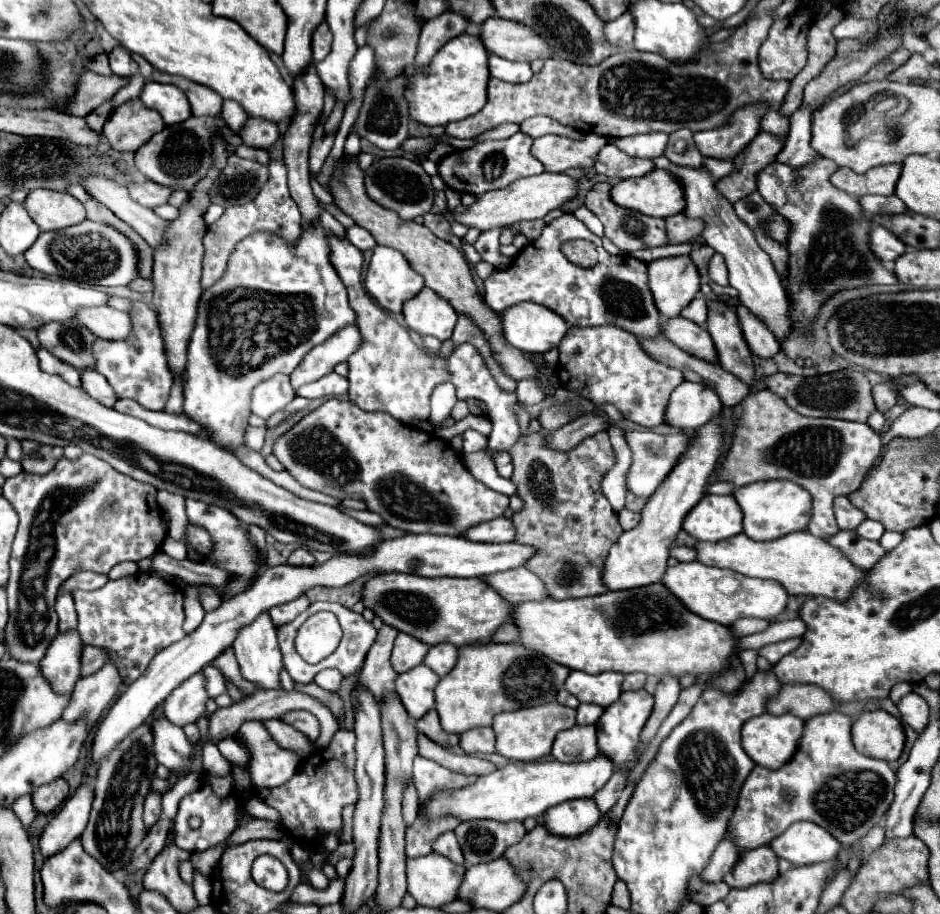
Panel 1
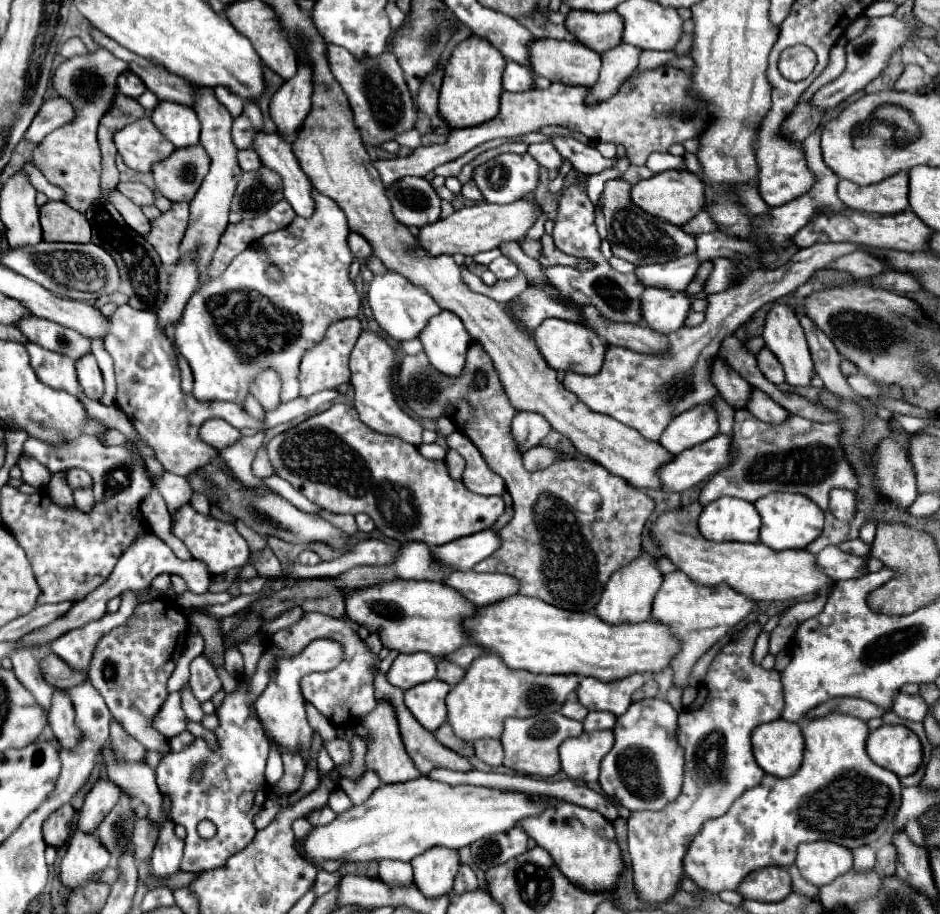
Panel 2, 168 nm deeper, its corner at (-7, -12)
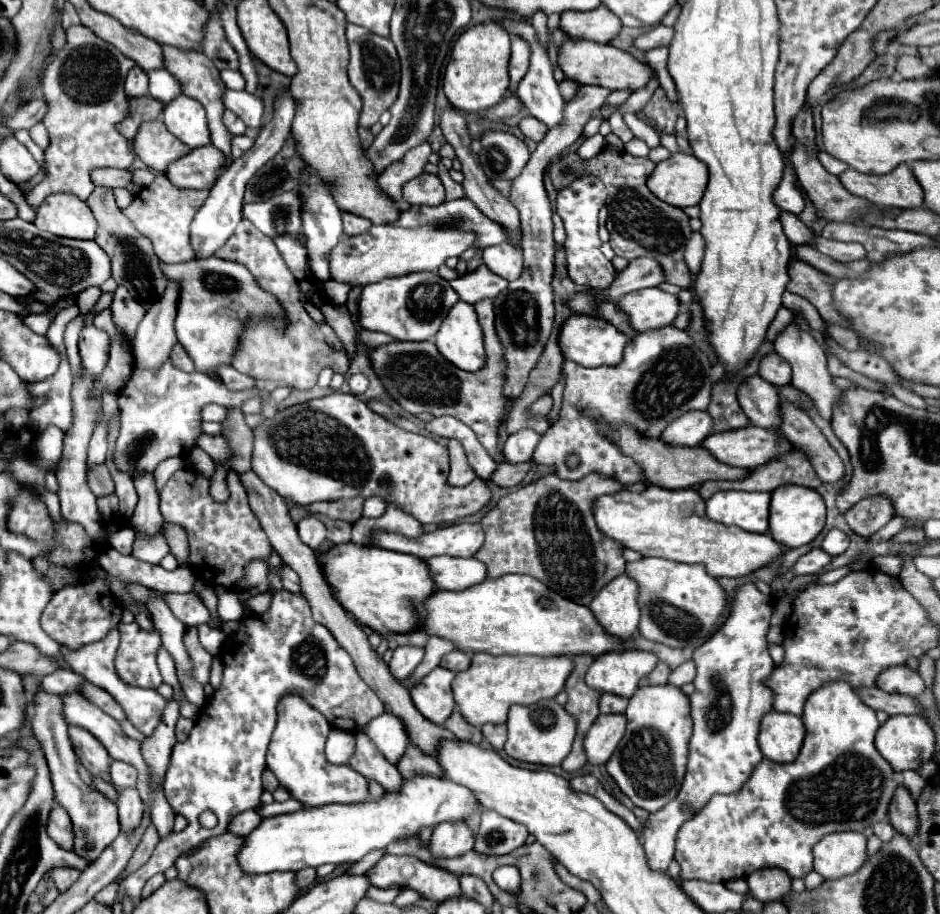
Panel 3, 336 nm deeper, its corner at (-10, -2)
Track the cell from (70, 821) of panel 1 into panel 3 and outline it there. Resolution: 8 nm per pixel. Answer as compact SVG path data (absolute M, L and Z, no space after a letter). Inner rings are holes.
M114 760L110 766L110 776L116 788L128 788L128 786L136 786L138 770L122 760Z

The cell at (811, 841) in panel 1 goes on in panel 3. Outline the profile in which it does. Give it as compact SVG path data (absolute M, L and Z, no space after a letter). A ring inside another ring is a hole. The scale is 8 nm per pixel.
M836 832L814 846L814 870L828 880L854 874L868 858L862 832Z

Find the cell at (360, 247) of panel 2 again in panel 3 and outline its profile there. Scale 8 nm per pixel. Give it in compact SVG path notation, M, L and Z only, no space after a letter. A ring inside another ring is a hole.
M342 212L342 222L344 222L344 234L362 234L370 226L368 218L356 216L352 212Z

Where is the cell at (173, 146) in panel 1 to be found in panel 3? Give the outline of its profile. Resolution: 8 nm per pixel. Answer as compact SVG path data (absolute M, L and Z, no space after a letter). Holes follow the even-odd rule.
M208 144L172 162L168 166L168 180L180 188L196 188L196 190L208 188L210 190L214 182L218 180L224 164L226 164L226 156L218 148Z

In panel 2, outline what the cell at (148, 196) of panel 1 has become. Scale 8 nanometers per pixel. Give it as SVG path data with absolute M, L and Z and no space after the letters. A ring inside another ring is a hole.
M119 184L117 186L119 192L123 192L129 200L133 200L137 206L147 206L147 204L155 204L155 194L145 186L145 184Z

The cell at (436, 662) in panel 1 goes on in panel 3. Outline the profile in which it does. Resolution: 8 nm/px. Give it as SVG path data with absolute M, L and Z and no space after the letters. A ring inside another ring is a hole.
M452 650L452 652L448 652L448 654L442 658L440 666L448 668L448 670L452 670L452 672L462 672L462 670L466 670L466 668L470 666L470 654L464 654L464 652L460 652L460 650Z

